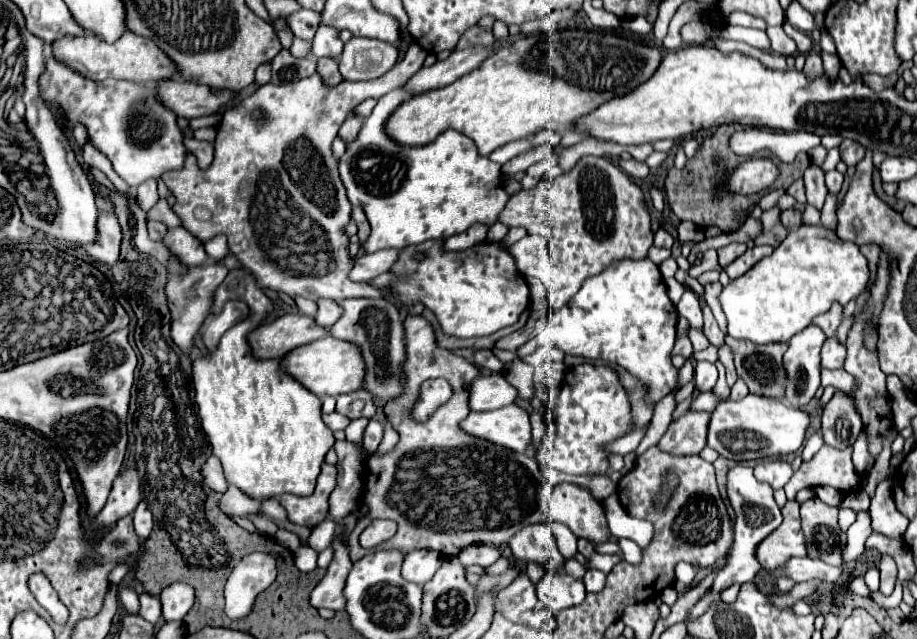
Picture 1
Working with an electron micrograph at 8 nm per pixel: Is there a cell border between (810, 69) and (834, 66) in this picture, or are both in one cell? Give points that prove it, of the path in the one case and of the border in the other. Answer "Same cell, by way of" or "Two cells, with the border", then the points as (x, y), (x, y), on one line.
Two cells, with the border (820, 51), (825, 73)

